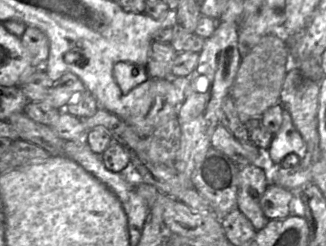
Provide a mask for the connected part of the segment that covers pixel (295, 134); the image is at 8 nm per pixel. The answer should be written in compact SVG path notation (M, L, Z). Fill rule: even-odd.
M283 109L283 121L279 131L274 134L273 141L267 152L273 162L281 164L284 158L291 154L297 154L304 162L308 162L310 154L307 144L297 128L287 109Z

